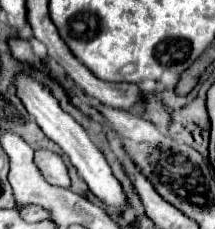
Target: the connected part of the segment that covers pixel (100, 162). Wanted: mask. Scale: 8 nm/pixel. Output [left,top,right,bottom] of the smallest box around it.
[16,74,126,212]

